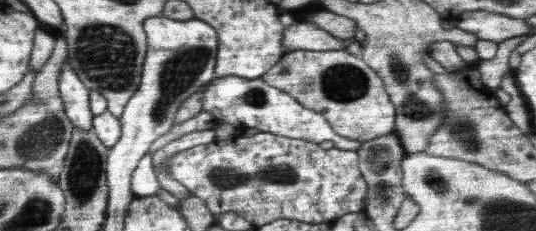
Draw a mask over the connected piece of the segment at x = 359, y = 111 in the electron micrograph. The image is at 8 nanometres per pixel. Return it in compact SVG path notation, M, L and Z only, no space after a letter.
M297 49L285 53L273 68L260 77L267 84L292 96L305 108L323 114L327 122L331 124L331 128L343 138L366 143L395 129L396 108L391 102L380 76L373 72L360 56L351 54L346 49L328 51Z

